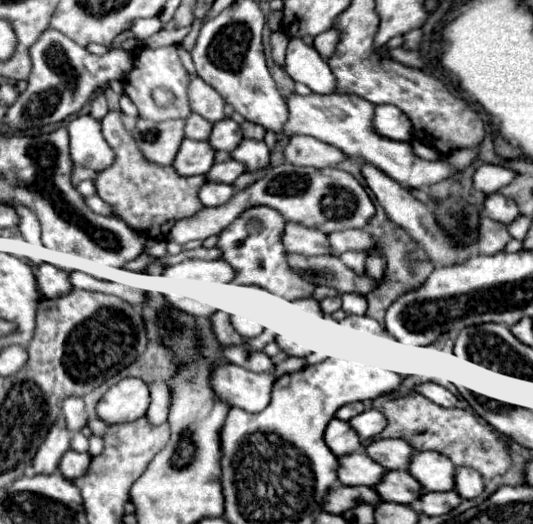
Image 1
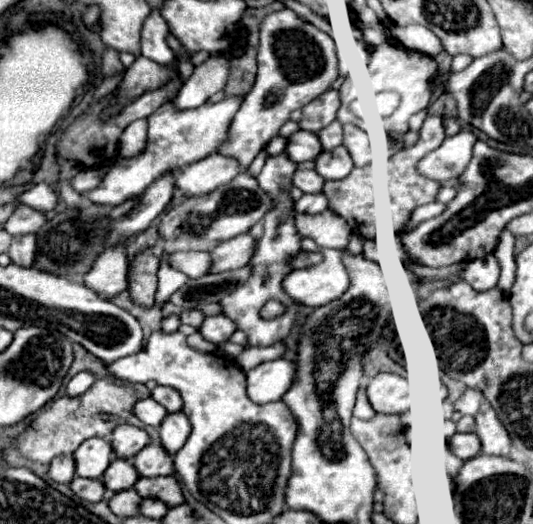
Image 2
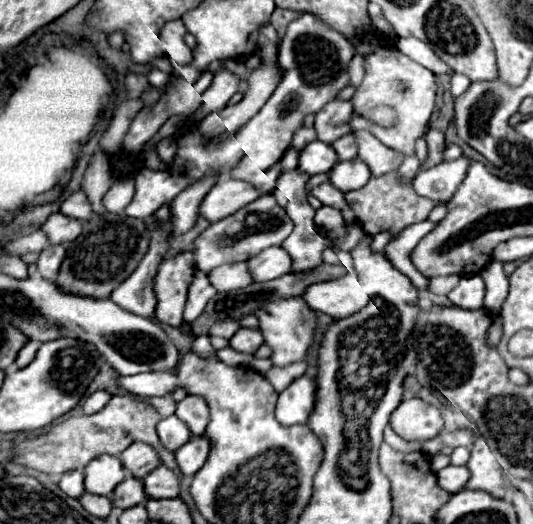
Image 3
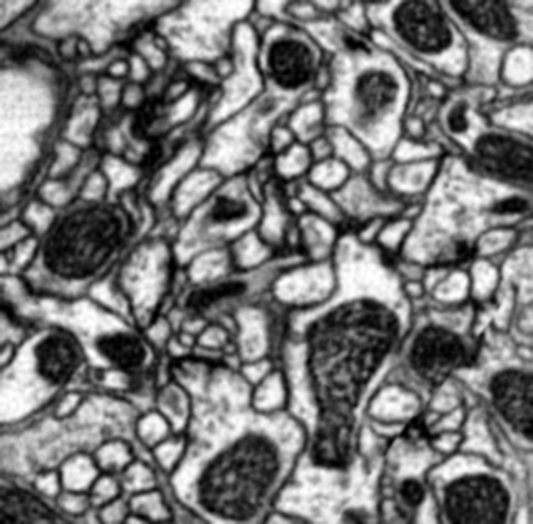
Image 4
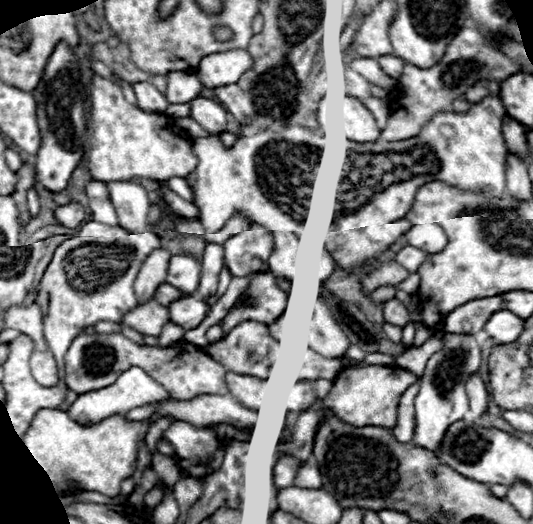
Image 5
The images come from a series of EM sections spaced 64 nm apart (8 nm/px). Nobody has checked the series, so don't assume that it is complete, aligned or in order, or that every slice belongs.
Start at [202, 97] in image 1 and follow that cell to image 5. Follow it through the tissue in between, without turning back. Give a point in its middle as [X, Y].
[150, 317]

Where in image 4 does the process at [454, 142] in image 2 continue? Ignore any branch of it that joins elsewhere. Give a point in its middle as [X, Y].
[414, 179]

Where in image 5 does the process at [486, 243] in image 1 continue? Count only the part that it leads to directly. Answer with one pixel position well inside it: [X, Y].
[394, 519]

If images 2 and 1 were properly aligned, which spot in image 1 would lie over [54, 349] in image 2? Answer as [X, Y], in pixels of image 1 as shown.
[470, 343]

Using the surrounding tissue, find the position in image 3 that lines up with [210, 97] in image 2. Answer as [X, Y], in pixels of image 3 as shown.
[232, 102]

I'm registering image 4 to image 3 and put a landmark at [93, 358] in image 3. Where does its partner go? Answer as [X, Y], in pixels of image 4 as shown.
[70, 353]

